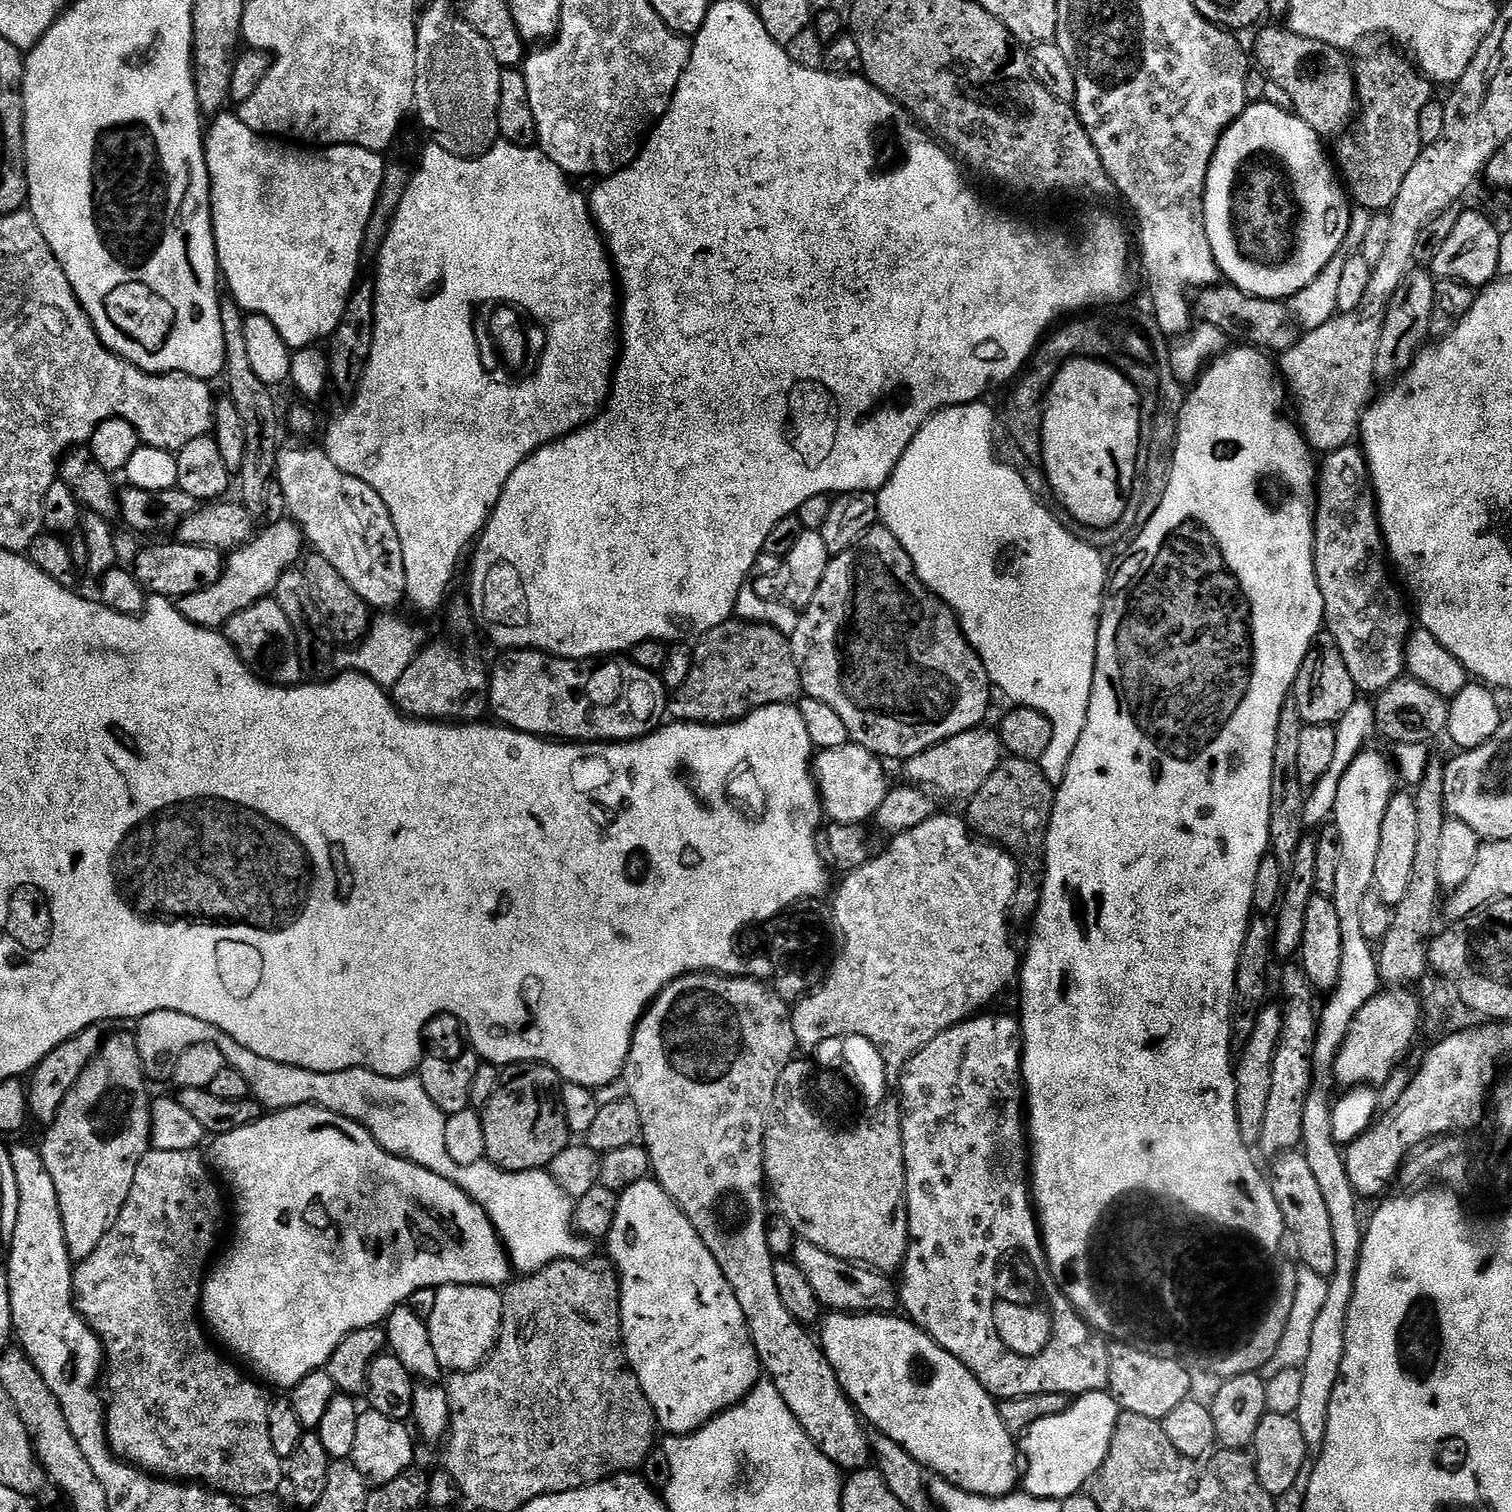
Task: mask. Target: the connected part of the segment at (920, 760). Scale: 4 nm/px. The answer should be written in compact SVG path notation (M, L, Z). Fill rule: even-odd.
M988 726L971 728L946 742L938 742L930 750L912 756L906 761L907 779L917 786L927 786L937 793L945 792L948 796L965 796L971 798L994 774L994 770L1005 759L1006 749L999 731L988 729Z

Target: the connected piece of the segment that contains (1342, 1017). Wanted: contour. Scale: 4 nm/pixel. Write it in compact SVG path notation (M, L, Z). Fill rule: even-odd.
M1364 750L1355 757L1341 779L1337 793L1334 821L1340 827L1339 843L1342 845L1342 861L1336 869L1335 886L1332 893L1333 904L1339 916L1340 933L1342 933L1342 954L1340 958L1340 975L1334 986L1328 1004L1320 1012L1320 1026L1316 1035L1316 1055L1321 1061L1333 1063L1356 1014L1362 1006L1376 996L1382 981L1379 961L1372 952L1371 941L1363 932L1362 908L1367 901L1366 891L1376 879L1376 867L1379 865L1380 847L1383 838L1383 822L1391 806L1392 798L1398 792L1398 772L1380 752Z

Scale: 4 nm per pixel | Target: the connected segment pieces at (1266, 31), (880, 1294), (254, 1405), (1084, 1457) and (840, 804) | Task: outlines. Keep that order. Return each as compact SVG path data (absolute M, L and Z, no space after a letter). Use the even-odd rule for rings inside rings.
M1287 26L1281 28L1261 27L1256 36L1254 60L1273 81L1283 84L1293 99L1296 114L1311 124L1317 132L1340 134L1358 112L1358 72L1348 61L1347 51L1306 38ZM1257 60L1257 62L1256 62ZM1344 128L1344 129L1343 129Z
M805 1242L800 1248L798 1262L805 1272L812 1277L812 1285L832 1310L847 1310L849 1312L866 1312L869 1310L887 1309L887 1304L896 1300L896 1288L887 1280L885 1273L873 1270L867 1266L857 1266L851 1260L830 1254L825 1248L811 1242Z
M145 1152L120 1220L98 1242L94 1254L79 1261L74 1291L80 1310L106 1345L117 1396L116 1436L121 1450L128 1452L127 1459L165 1478L207 1482L233 1493L245 1492L245 1497L251 1498L276 1492L283 1480L285 1483L286 1464L272 1441L274 1408L268 1405L267 1394L224 1360L208 1341L205 1325L196 1321L196 1312L198 1316L202 1308L206 1273L217 1255L216 1243L224 1228L224 1200L216 1185L217 1177L202 1153Z
M1105 1390L1077 1396L1073 1399L1071 1408L1062 1414L1034 1422L1022 1440L1027 1493L1063 1502L1068 1497L1077 1495L1083 1489L1080 1487L1103 1469L1112 1450L1112 1439L1118 1435L1121 1419L1122 1408L1117 1397Z
M855 742L825 748L815 757L814 774L822 793L822 806L835 823L862 824L875 817L890 787L884 764L885 761L871 749Z

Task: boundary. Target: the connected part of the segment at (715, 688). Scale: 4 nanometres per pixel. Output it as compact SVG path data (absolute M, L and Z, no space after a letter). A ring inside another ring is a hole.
M743 618L727 620L722 626L714 626L714 630L703 633L699 637L700 645L694 648L692 673L681 688L675 689L670 704L671 715L680 722L731 724L759 708L795 701L795 696L803 693L806 685L801 657L796 657L796 648L788 641L788 636L787 631L773 624L760 624Z

